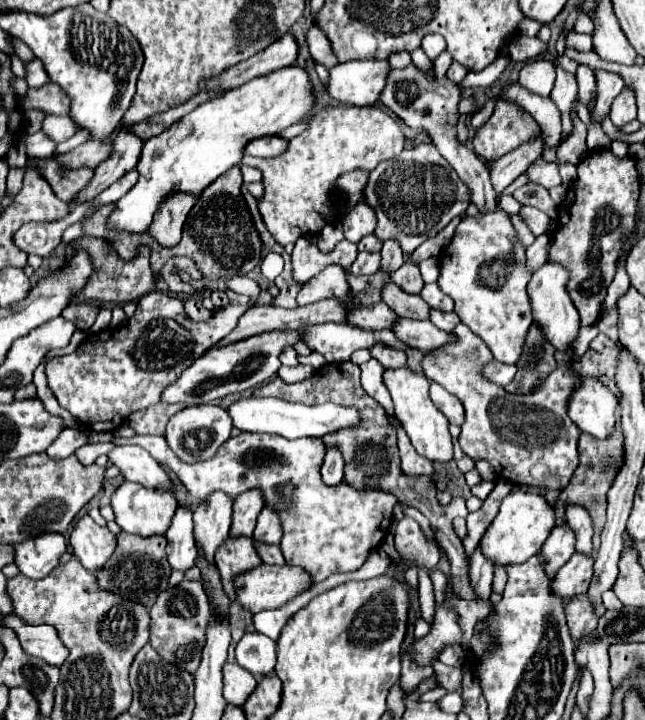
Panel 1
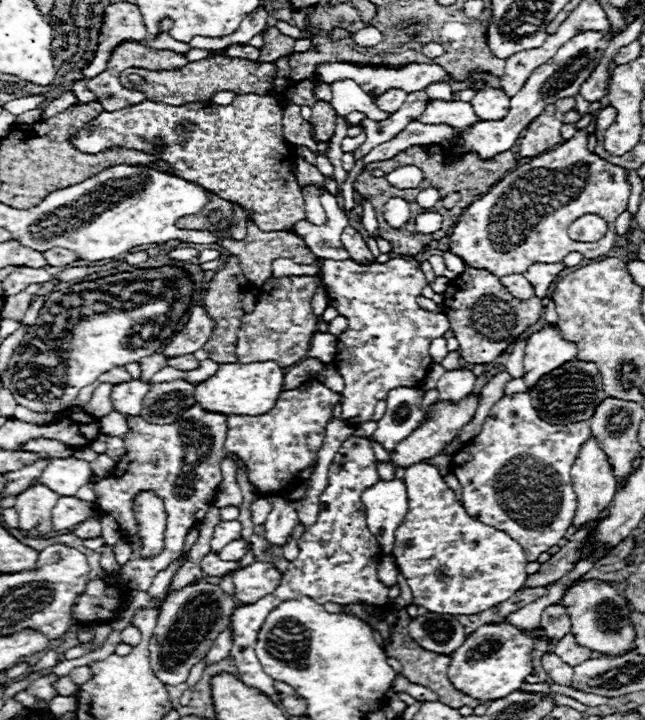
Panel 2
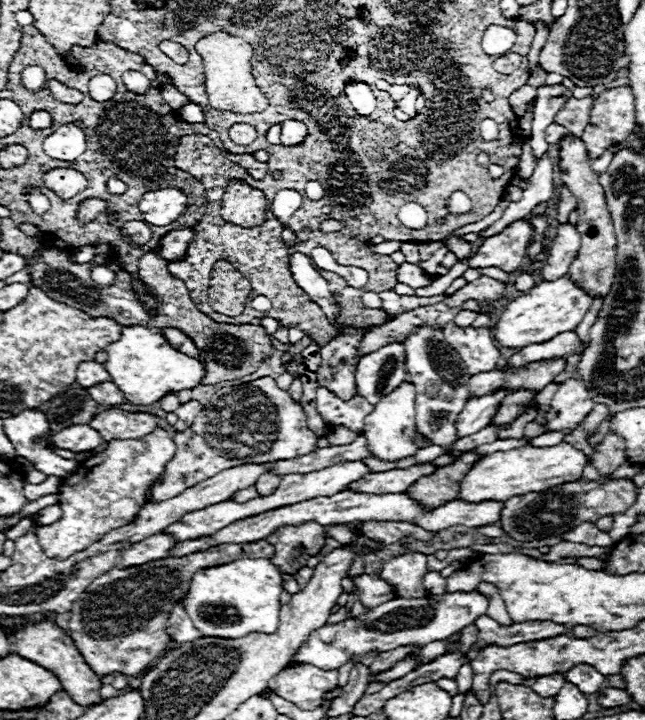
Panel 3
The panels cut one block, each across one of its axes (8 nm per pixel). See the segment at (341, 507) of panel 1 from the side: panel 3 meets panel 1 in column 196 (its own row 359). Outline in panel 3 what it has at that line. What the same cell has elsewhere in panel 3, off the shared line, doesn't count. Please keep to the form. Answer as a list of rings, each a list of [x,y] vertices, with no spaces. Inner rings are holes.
[[[448,322],[442,328],[442,332],[448,344],[464,360],[470,376],[480,372],[490,372],[496,368],[500,350],[492,336],[492,328],[472,328],[472,326],[462,328],[462,326],[456,326],[454,322]]]

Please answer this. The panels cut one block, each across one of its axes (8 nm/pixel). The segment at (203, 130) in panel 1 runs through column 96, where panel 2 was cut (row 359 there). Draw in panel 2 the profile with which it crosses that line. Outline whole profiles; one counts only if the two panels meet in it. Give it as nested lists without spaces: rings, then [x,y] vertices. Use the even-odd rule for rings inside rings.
[[[174,356],[168,358],[168,366],[178,370],[194,370],[198,366],[198,360],[194,360],[194,356]]]

